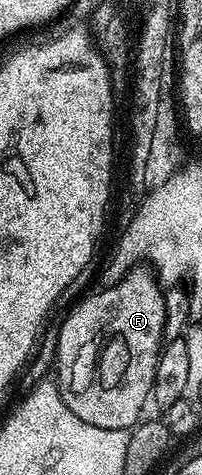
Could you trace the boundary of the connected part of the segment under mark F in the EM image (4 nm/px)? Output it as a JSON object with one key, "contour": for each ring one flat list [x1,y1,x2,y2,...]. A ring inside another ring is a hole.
{"contour":[[133,269,121,274,118,282,103,289,105,291,82,300,65,317,60,327,60,336,56,339,54,382,62,401,66,401,66,409,70,409,74,417,82,417,86,425,98,425,98,429,128,431,141,422,144,402,149,402,152,393,166,319,164,291,155,274,148,269]]}

